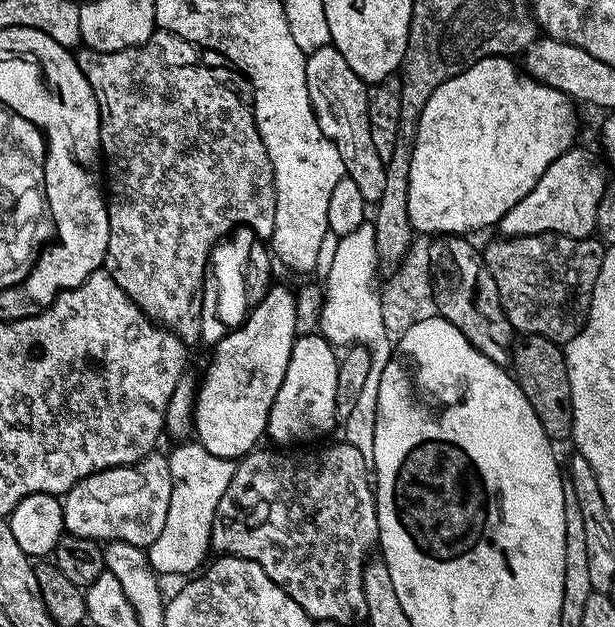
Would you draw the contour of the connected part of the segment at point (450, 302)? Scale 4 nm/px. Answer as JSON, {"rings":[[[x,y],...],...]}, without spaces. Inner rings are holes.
{"rings":[[[447,236],[435,239],[431,243],[431,266],[433,268],[433,286],[438,315],[452,322],[468,342],[480,354],[492,358],[492,362],[506,366],[514,355],[516,333],[504,314],[500,302],[500,290],[496,278],[486,268],[483,253],[469,244],[462,236]]]}

